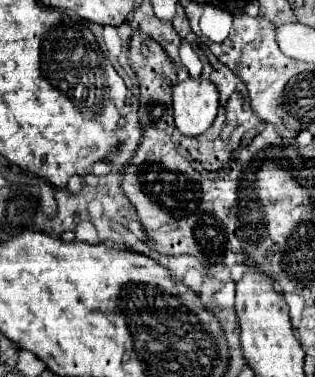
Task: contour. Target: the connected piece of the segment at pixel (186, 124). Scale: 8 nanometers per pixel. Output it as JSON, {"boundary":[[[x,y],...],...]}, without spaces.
{"boundary":[[[191,79],[175,83],[173,87],[173,117],[177,129],[187,137],[197,137],[205,133],[219,107],[219,93],[215,85],[207,79]]]}

